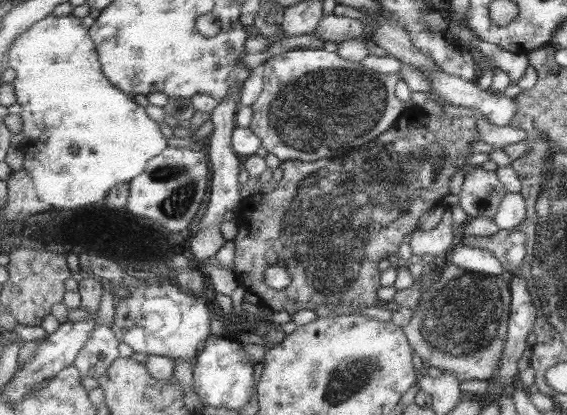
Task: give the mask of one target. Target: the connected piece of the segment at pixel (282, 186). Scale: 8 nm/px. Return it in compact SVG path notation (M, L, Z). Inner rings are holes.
M421 108L415 110L407 110L402 118L394 127L392 127L383 136L379 136L376 141L372 141L372 145L366 145L364 151L360 153L360 149L354 149L346 155L340 155L338 161L330 161L332 158L322 158L318 161L302 161L302 160L290 160L283 162L280 167L283 169L283 177L277 182L277 187L274 191L268 194L262 194L258 192L256 194L244 195L244 199L241 202L241 206L238 208L237 218L239 224L239 232L236 239L237 250L235 255L236 267L234 269L235 275L239 277L243 286L248 292L255 294L260 298L261 303L269 306L274 311L287 311L290 315L298 313L300 309L314 310L318 305L352 305L361 307L372 307L378 303L379 296L378 291L382 287L380 285L380 261L390 257L392 254L397 254L400 245L404 243L404 237L406 235L412 235L419 229L420 218L440 204L444 197L449 195L450 189L450 177L458 171L458 169L464 167L468 155L472 155L472 150L468 149L468 143L480 141L480 130L478 130L478 121L472 117L452 118L448 112L442 114L440 118L434 118L428 116ZM268 251L274 251L277 256L277 262L275 265L278 267L284 267L290 272L290 275L295 280L295 283L284 289L274 289L267 284L266 272L273 265L268 264L266 261L266 253Z

